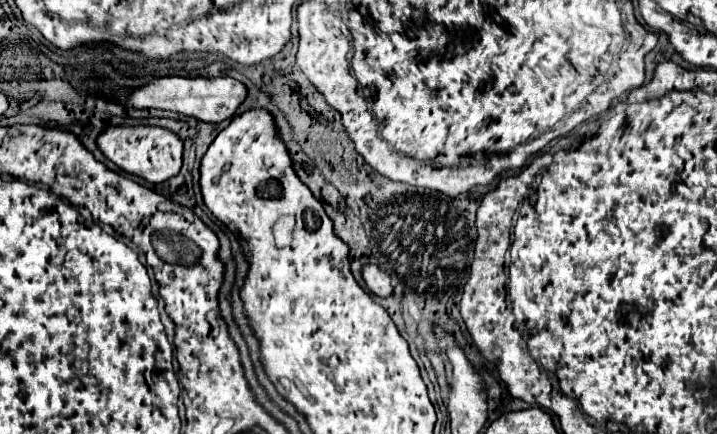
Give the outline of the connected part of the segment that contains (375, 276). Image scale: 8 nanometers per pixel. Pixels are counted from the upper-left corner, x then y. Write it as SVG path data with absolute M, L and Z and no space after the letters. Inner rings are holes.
M364 266L362 270L362 276L366 280L366 286L368 290L374 294L374 296L380 296L380 298L390 298L392 296L392 284L390 284L390 276L380 270L378 266Z

